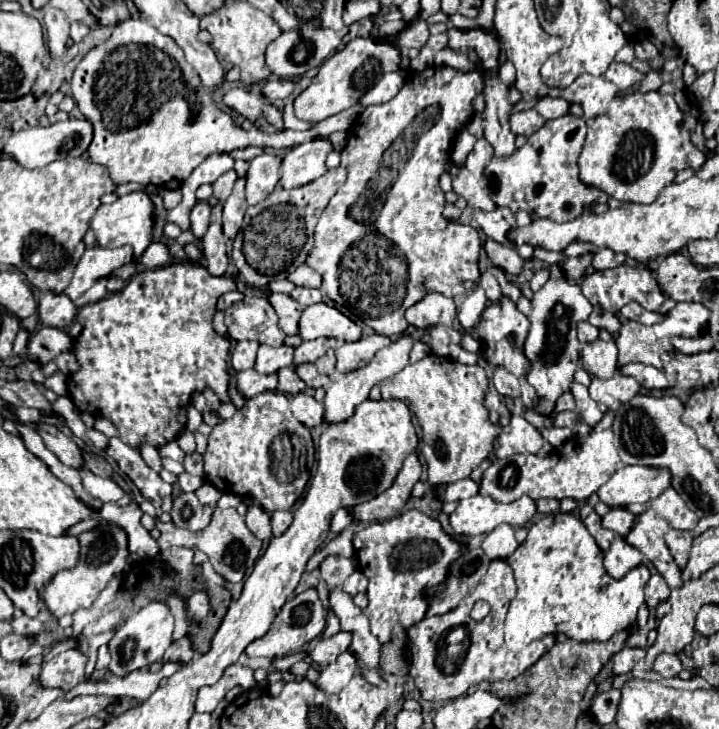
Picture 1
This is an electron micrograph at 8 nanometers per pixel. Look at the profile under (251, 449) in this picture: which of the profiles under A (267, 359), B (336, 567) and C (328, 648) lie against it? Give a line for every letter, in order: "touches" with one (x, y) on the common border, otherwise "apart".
A: apart
B: apart
C: apart

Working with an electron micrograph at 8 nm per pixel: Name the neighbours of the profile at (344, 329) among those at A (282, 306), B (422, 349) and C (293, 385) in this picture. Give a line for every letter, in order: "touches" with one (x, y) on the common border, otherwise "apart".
A: touches (298, 320)
B: apart
C: apart

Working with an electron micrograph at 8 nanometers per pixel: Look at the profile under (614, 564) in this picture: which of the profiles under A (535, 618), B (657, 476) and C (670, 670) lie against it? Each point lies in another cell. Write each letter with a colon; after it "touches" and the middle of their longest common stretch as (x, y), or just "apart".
A: touches (613, 577)
B: apart
C: apart

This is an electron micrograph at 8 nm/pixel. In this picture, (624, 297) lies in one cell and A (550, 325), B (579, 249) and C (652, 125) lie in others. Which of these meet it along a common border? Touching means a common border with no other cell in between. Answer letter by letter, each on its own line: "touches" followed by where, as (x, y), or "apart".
A: touches (584, 296)
B: apart
C: apart

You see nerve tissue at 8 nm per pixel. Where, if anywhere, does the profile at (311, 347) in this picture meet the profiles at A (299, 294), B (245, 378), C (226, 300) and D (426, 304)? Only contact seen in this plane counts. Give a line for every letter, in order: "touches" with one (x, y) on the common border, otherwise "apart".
A: apart
B: apart
C: apart
D: apart

